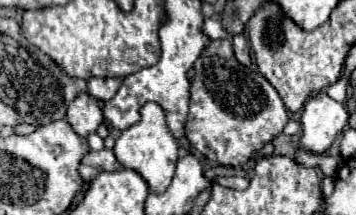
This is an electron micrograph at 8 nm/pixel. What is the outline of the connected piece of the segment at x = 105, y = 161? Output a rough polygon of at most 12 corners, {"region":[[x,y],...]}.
{"region":[[90,151],[80,163],[84,181],[102,171],[118,171],[114,151]]}

